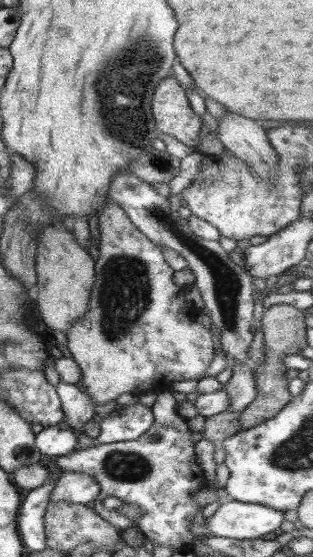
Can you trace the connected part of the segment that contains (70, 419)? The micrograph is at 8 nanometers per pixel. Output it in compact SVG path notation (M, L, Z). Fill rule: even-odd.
M58 381L54 386L62 410L62 421L74 434L83 433L84 426L92 420L95 414L90 398L79 385Z

